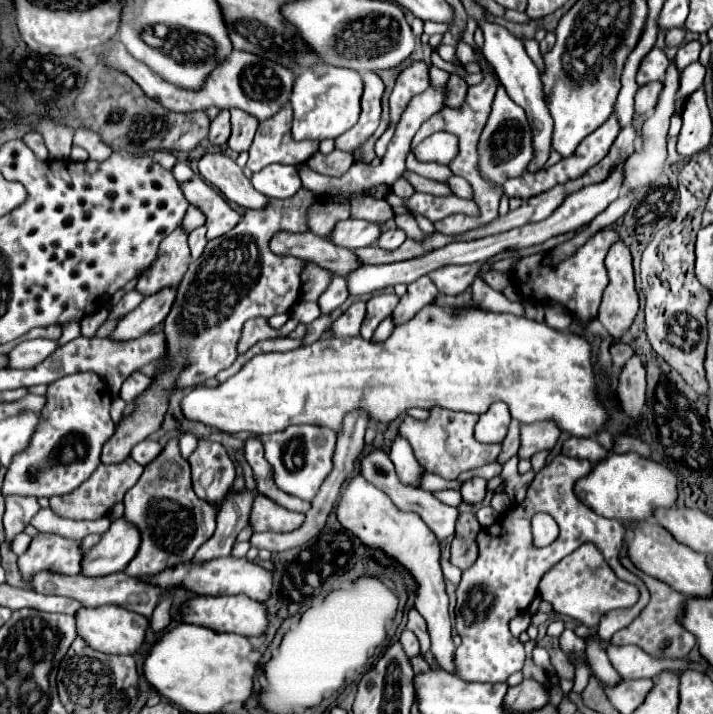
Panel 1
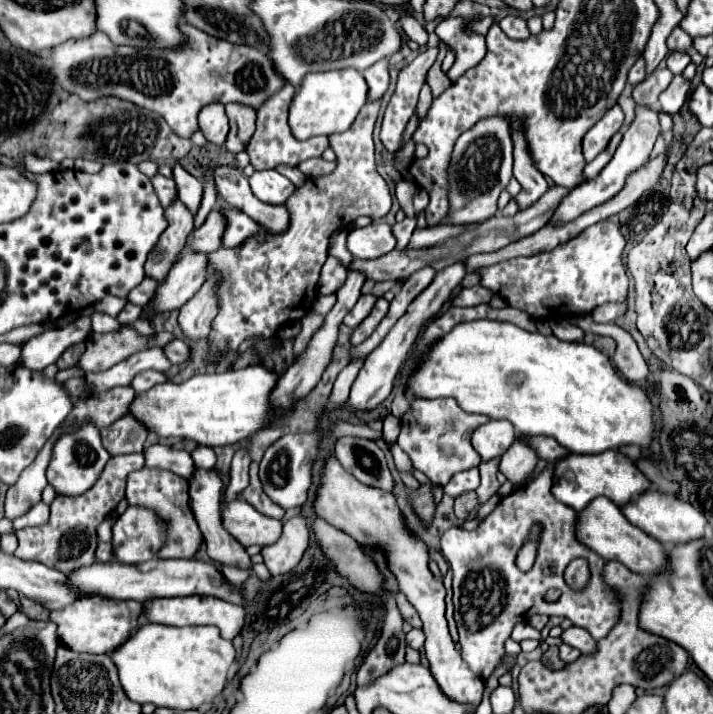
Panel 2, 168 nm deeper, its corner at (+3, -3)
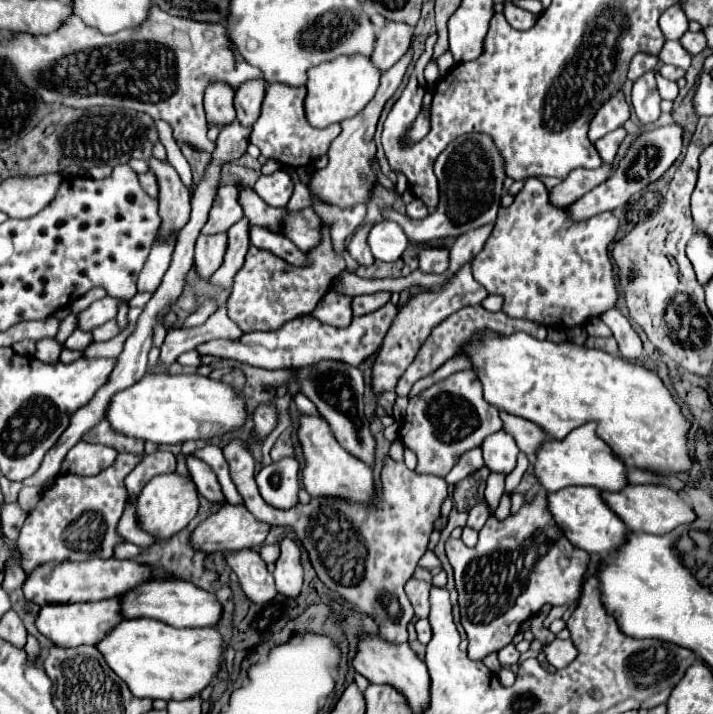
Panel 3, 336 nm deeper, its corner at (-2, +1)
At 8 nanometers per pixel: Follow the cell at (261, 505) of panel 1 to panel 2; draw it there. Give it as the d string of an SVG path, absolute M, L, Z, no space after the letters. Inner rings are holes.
M240 499L222 505L220 513L226 531L230 531L230 535L244 547L272 545L282 533L282 523L278 519L258 513L252 505Z

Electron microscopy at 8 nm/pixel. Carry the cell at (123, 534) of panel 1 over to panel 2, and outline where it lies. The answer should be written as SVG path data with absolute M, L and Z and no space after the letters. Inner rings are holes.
M128 507L114 525L114 555L122 563L142 563L164 547L164 521L146 507Z

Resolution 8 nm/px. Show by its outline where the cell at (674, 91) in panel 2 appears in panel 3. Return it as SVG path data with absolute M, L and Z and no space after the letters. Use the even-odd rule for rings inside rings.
M655 71L655 77L657 77L657 89L659 89L659 93L661 93L661 99L675 101L677 95L679 95L679 87L677 87L677 83L663 79L657 71Z

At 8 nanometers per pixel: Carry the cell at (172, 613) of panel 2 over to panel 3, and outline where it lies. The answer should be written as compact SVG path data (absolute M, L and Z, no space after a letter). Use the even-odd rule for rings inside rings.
M181 579L149 581L149 583L135 587L127 595L123 595L121 611L125 611L127 619L149 617L149 619L157 619L157 621L169 623L171 627L179 627L179 629L183 629L183 627L193 627L193 629L195 627L217 627L223 619L223 607L213 593L199 589L197 585L193 585L189 581L181 581Z

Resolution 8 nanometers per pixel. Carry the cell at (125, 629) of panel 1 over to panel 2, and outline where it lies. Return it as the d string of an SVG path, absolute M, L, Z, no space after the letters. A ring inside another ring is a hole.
M88 597L62 607L60 611L50 611L50 621L56 623L58 639L64 647L78 653L108 653L114 651L130 637L134 627L138 627L138 617L142 603L138 601L112 601L102 597Z

